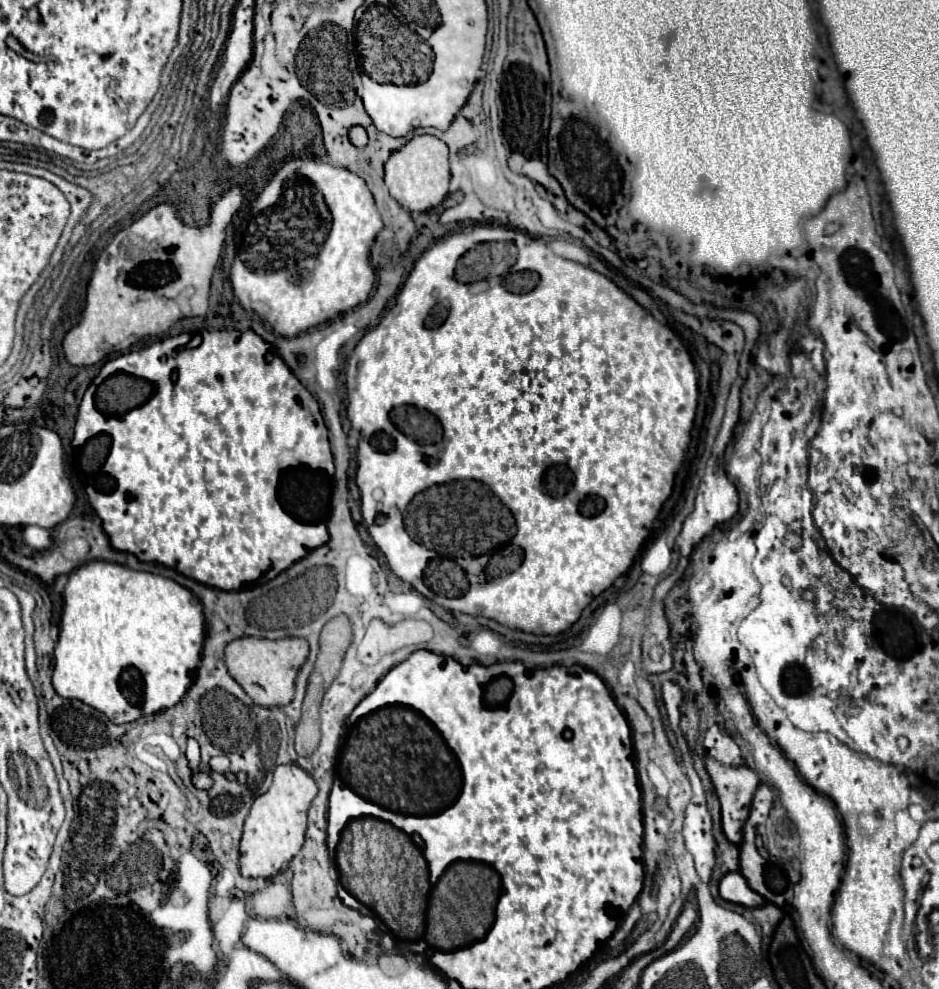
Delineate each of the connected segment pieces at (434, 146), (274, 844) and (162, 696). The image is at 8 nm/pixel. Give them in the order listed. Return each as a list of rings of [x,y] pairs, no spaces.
[[[418,135],[412,141],[408,141],[402,149],[390,155],[390,159],[384,165],[384,173],[390,195],[408,211],[420,213],[438,207],[448,195],[448,181],[450,181],[448,147],[444,141],[432,135]]]
[[[278,765],[272,787],[254,799],[244,823],[240,841],[240,871],[244,877],[272,877],[286,869],[290,859],[302,849],[306,831],[306,811],[316,797],[316,781],[298,765]]]
[[[90,561],[70,573],[66,589],[64,589],[64,613],[62,613],[62,623],[60,623],[60,637],[56,643],[56,667],[54,667],[54,675],[52,675],[52,685],[60,697],[80,699],[86,705],[108,715],[112,721],[128,723],[142,715],[152,715],[162,709],[168,709],[184,697],[184,693],[188,691],[188,685],[194,681],[192,675],[200,661],[202,643],[204,643],[204,615],[202,615],[202,605],[192,591],[184,589],[176,581],[162,577],[162,575],[134,571],[134,569],[122,567],[118,563],[110,563],[110,561]]]

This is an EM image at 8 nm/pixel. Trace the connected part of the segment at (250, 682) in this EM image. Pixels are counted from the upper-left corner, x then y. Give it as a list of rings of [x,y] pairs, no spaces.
[[[240,637],[226,645],[226,667],[228,673],[240,683],[240,687],[252,697],[256,705],[274,707],[288,705],[294,697],[294,679],[308,657],[308,641],[298,637],[288,639],[256,639]]]

